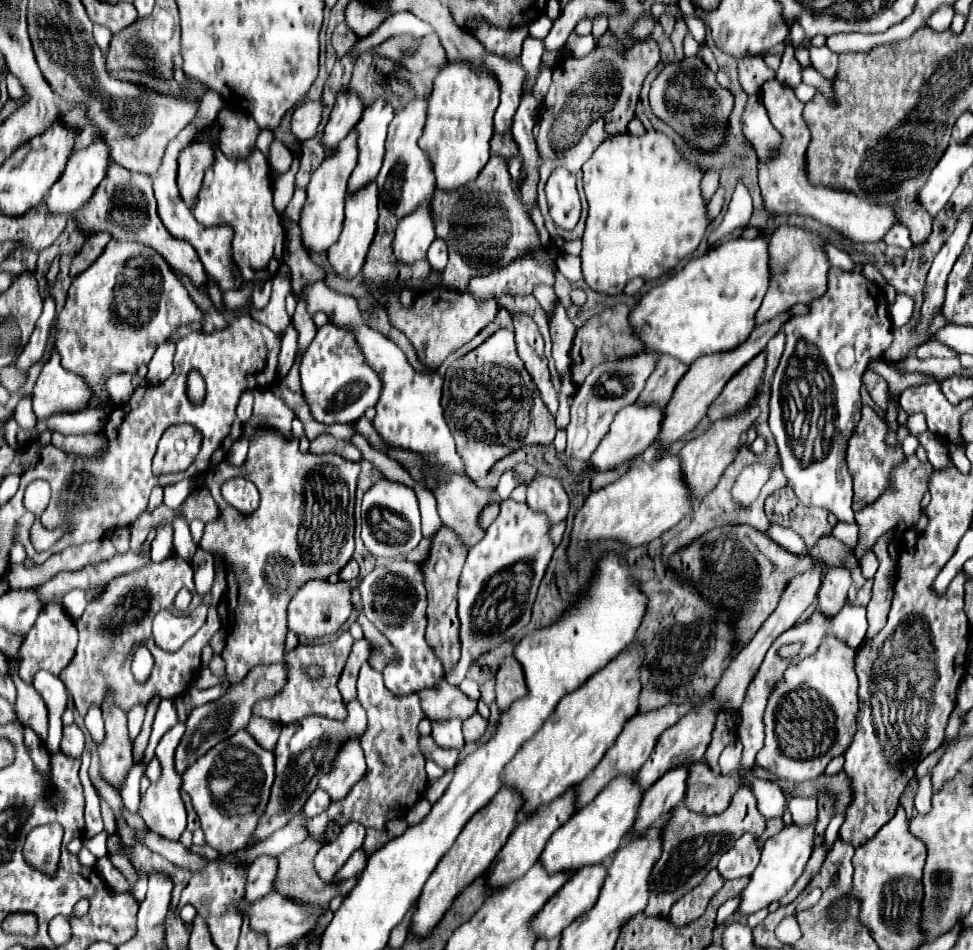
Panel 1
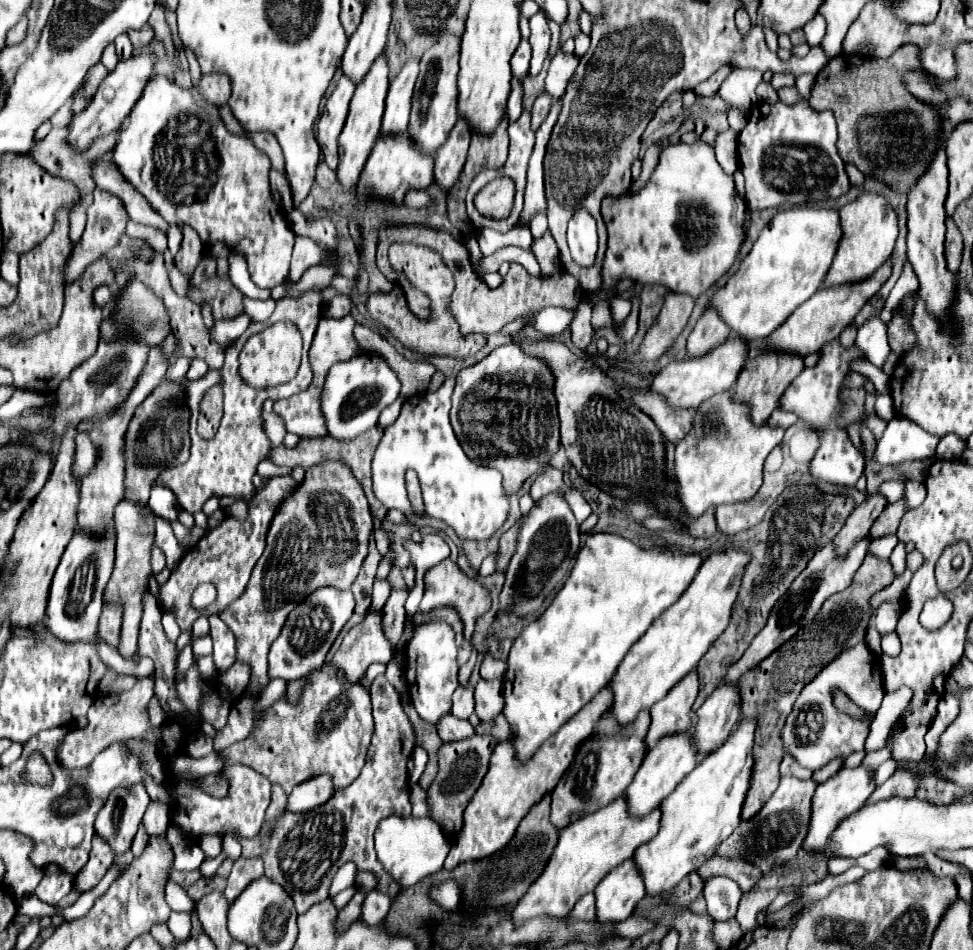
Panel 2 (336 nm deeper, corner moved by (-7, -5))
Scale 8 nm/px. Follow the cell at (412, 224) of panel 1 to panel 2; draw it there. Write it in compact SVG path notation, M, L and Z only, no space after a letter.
M458 118L448 140L434 154L436 184L444 192L448 192L456 184L456 180L460 178L460 172L466 162L468 144L470 144L470 124L468 124L468 120Z

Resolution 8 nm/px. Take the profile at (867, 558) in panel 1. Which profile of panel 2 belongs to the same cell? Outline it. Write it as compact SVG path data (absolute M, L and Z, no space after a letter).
M902 479L885 481L880 485L879 491L886 497L888 502L899 501L904 495L904 481Z

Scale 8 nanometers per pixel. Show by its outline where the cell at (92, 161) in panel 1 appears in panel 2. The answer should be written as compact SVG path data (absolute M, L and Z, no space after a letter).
M154 76L134 106L128 124L124 124L118 134L114 162L122 176L152 204L152 208L156 208L156 212L160 212L160 216L164 216L168 224L192 226L206 246L226 242L234 252L242 252L252 282L258 288L274 288L288 280L294 232L290 230L284 212L282 218L272 218L272 212L278 212L280 208L274 204L270 192L270 160L254 146L250 136L232 134L224 126L218 108L208 104L194 90L180 88L168 76Z

